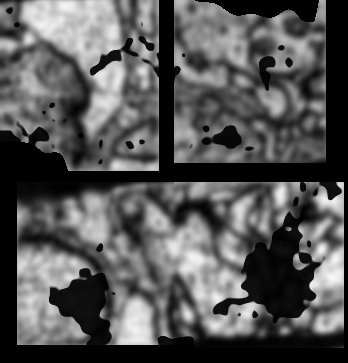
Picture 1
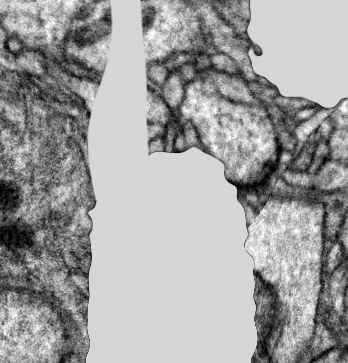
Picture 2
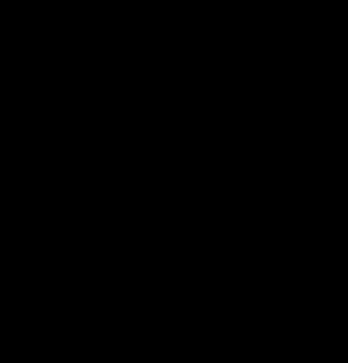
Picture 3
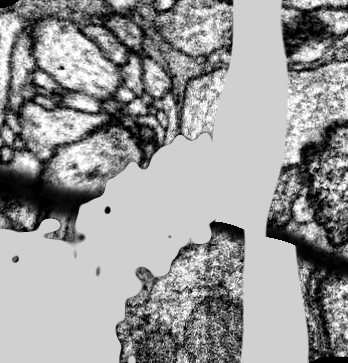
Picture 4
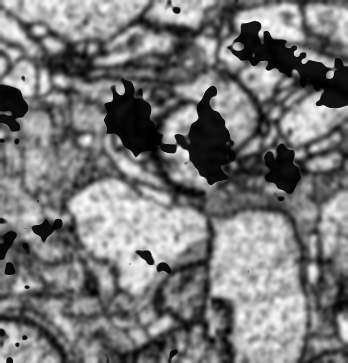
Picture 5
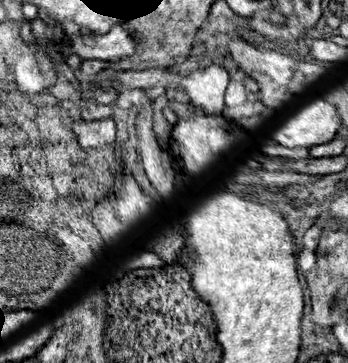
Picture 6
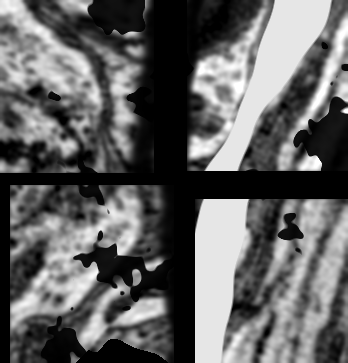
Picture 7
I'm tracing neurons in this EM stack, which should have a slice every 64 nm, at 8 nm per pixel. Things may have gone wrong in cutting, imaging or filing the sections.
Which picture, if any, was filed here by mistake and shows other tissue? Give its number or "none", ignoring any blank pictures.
7

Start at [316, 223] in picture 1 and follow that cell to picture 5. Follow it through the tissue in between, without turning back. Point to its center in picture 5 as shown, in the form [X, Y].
[262, 79]

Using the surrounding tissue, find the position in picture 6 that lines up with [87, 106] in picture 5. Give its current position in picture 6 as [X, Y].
[102, 94]

